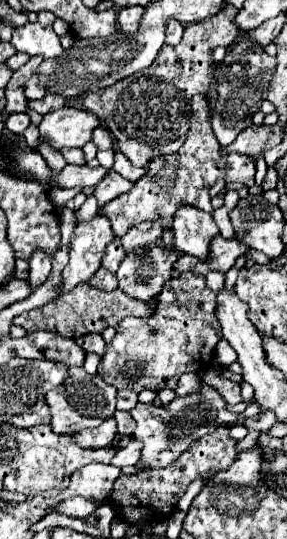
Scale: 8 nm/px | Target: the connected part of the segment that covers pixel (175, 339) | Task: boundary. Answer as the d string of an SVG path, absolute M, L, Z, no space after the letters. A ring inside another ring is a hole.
M180 273L178 277L172 277L166 281L162 293L158 295L158 303L154 307L154 313L150 317L126 317L118 325L116 337L112 343L106 347L106 353L98 365L98 375L114 385L116 389L132 389L136 393L150 389L150 391L160 391L160 389L176 389L178 377L186 371L202 371L204 367L210 369L212 357L214 357L214 347L220 341L218 339L218 319L214 317L214 307L216 307L216 293L212 293L206 287L204 275L196 273Z

